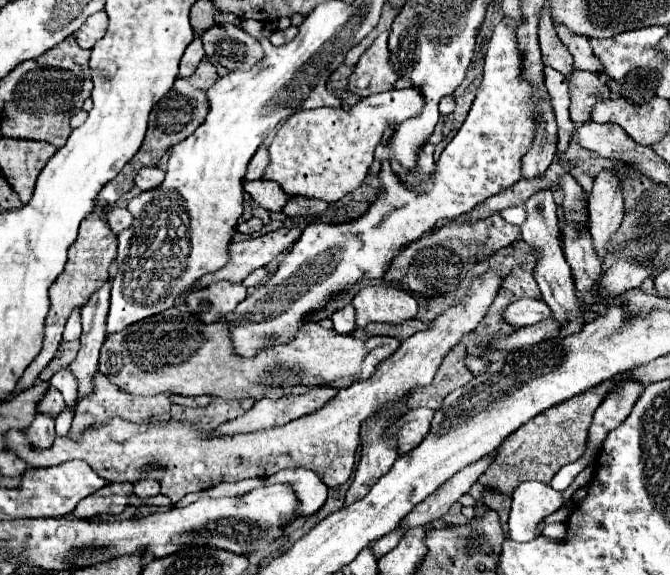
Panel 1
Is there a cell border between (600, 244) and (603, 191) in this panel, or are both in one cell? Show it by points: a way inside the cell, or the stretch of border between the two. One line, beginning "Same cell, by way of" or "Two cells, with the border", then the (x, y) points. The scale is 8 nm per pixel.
Same cell, by way of (605, 218)

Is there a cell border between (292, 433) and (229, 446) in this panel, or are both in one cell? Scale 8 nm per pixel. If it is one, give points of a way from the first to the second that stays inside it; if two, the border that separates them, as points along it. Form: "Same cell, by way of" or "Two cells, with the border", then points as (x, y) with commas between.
Same cell, by way of (263, 451)

